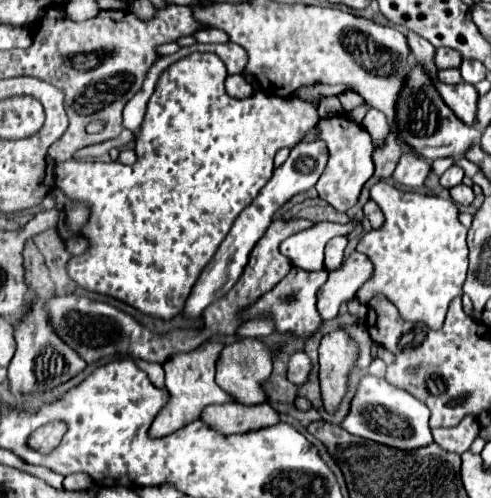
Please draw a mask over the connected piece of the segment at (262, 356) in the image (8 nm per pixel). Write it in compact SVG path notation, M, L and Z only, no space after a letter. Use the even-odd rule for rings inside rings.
M244 338L242 342L226 346L218 360L216 360L216 384L234 396L236 402L240 404L260 404L266 400L266 390L262 388L262 382L270 376L272 362L266 346L262 342Z

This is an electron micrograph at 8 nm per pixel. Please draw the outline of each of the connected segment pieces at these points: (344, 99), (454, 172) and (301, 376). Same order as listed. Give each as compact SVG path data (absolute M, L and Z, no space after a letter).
M352 90L342 92L338 98L340 98L342 108L344 108L346 112L352 112L354 108L358 108L358 106L362 106L362 104L364 104L364 100L362 100L358 94L352 94Z
M452 166L450 170L444 172L444 176L440 178L440 184L442 184L444 188L454 188L456 184L462 182L462 178L464 178L464 170L458 168L458 166Z
M294 352L288 358L288 380L292 384L304 384L310 372L310 358L304 352Z

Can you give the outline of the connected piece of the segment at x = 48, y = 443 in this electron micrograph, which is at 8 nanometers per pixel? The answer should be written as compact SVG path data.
M60 422L42 426L40 430L36 430L36 434L32 434L30 446L34 446L40 452L50 452L60 442L60 438L64 436L64 430L66 430L66 426Z

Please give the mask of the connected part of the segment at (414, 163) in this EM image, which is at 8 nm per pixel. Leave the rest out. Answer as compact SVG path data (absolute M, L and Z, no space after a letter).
M402 154L392 178L396 184L402 184L406 188L420 188L428 172L430 172L430 162L416 158L412 154Z

